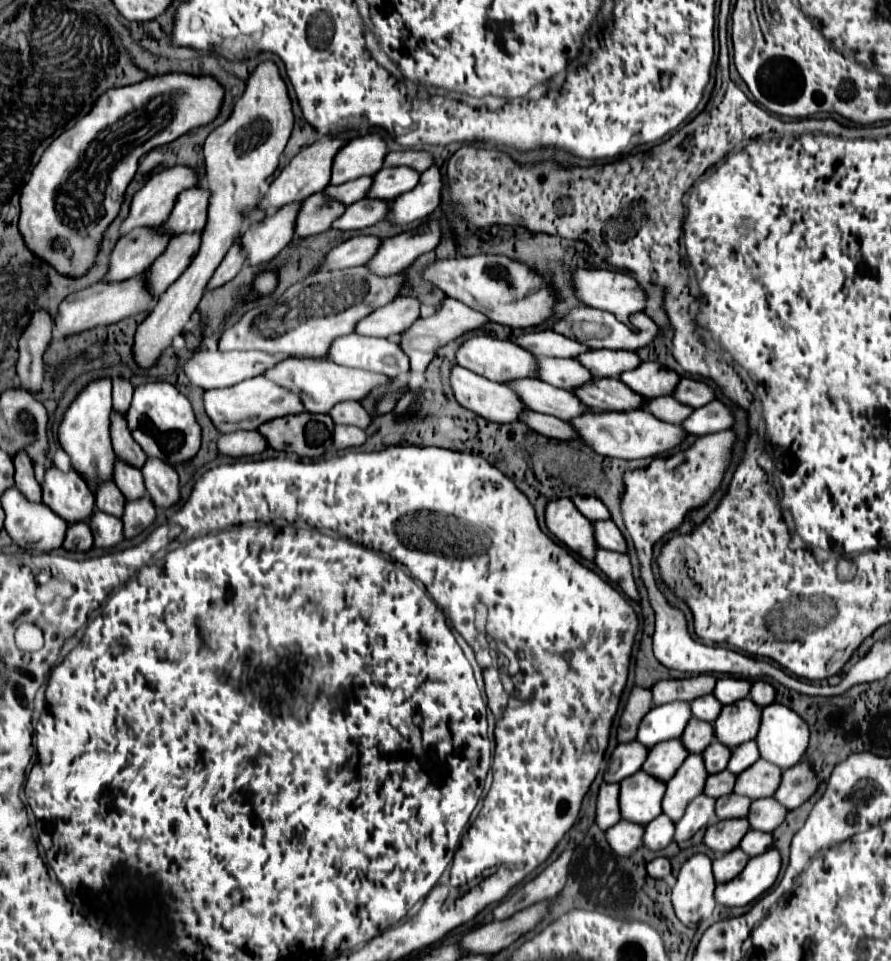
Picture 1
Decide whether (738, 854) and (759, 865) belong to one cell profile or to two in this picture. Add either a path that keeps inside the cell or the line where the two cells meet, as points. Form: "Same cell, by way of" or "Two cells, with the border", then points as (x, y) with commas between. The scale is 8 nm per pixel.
Two cells, with the border (716, 883), (728, 882), (728, 880), (739, 876), (740, 872), (748, 865), (751, 857)

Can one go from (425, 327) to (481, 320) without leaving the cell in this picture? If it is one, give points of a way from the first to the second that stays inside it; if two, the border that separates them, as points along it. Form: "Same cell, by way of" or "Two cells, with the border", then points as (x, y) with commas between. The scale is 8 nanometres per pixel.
Same cell, by way of (453, 328)

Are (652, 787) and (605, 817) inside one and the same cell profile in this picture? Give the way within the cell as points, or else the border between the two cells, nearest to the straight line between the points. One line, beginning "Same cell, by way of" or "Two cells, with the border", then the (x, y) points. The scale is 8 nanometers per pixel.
Two cells, with the border (619, 783), (619, 805), (623, 819)

